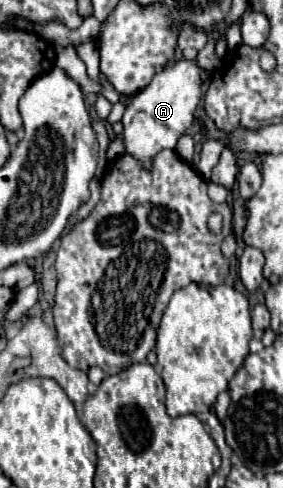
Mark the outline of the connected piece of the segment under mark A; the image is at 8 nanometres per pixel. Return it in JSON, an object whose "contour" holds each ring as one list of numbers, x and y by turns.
{"contour":[[179,59,179,61,173,61,173,63,165,65,163,71,153,75,153,81,145,89,141,89,135,97,131,97,131,103,125,109,125,117,121,119,121,123,125,127,123,129,125,151,129,155,133,155,141,165,149,167,153,157,159,151,175,147,177,139,191,127,199,101,201,101,201,67,197,65,197,59]]}

